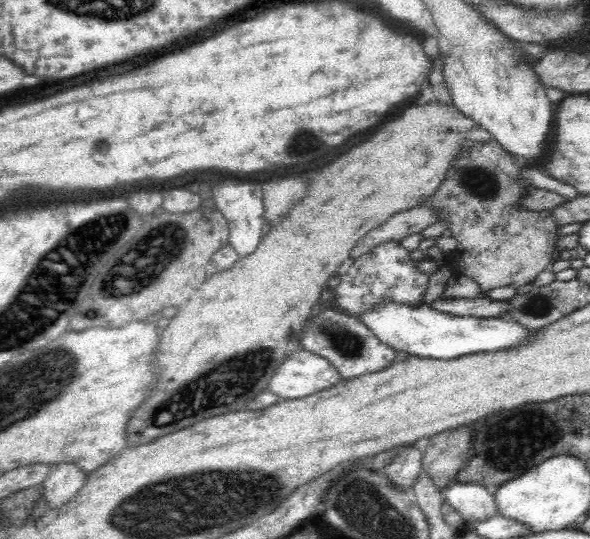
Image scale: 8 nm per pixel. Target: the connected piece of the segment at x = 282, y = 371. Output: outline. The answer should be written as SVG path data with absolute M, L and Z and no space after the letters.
M303 349L281 363L268 380L268 389L283 400L295 400L327 390L344 380L326 358Z

